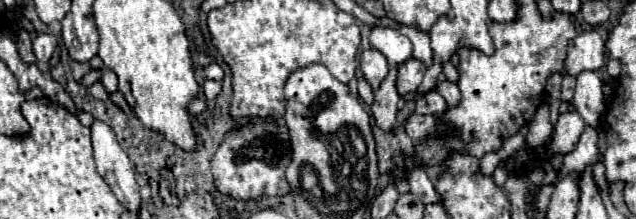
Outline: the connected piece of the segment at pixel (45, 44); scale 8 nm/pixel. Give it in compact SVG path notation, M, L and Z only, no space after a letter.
M49 33L35 35L35 39L33 39L33 53L35 53L37 61L39 63L49 63L55 45L57 45L57 41L55 41L53 35L49 35Z

